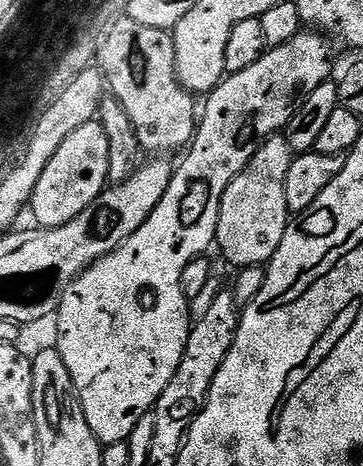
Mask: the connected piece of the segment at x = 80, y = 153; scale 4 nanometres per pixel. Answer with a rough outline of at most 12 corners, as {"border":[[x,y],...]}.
{"border":[[84,124],[55,150],[33,191],[42,228],[104,192],[107,134]]}

